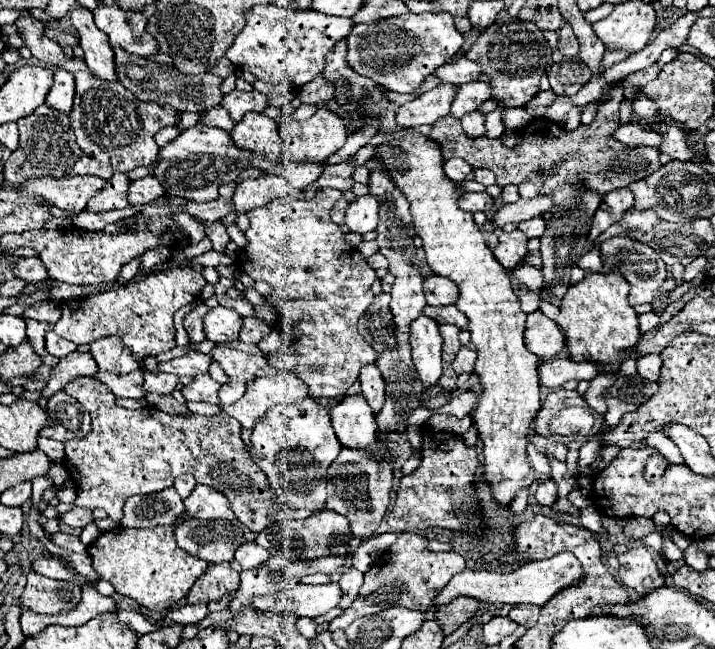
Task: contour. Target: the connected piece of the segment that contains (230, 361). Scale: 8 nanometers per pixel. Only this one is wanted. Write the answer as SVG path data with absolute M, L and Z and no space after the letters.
M229 346L215 348L211 356L213 356L213 360L217 360L221 364L225 374L229 376L229 382L223 384L221 390L219 390L219 398L221 398L223 404L237 402L243 396L245 384L249 380L269 375L273 372L273 368L265 360L265 356L233 350Z

